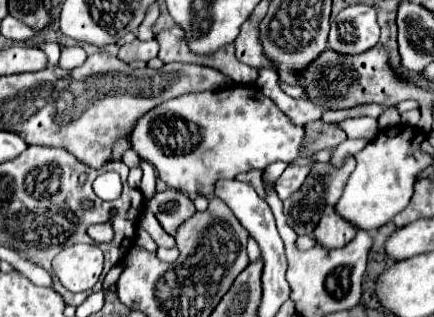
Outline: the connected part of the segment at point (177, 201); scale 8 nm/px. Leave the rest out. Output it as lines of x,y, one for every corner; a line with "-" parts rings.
174,189
156,193
148,201
148,209
156,215
156,219
164,227
164,231
172,237
178,233
178,227
196,213
192,199

